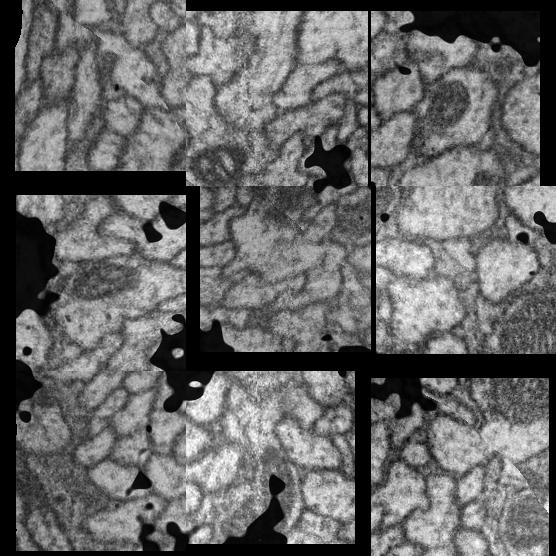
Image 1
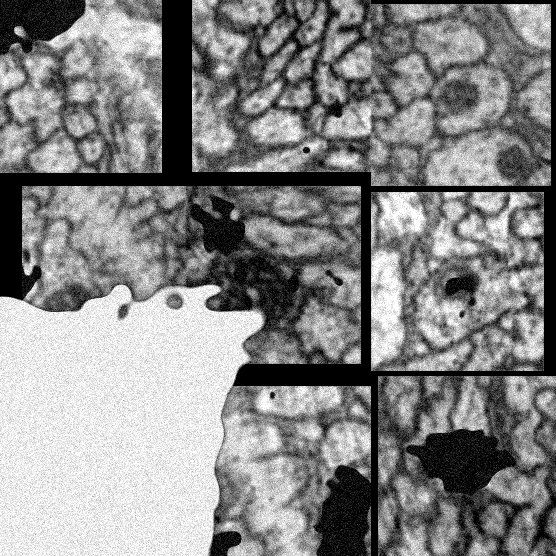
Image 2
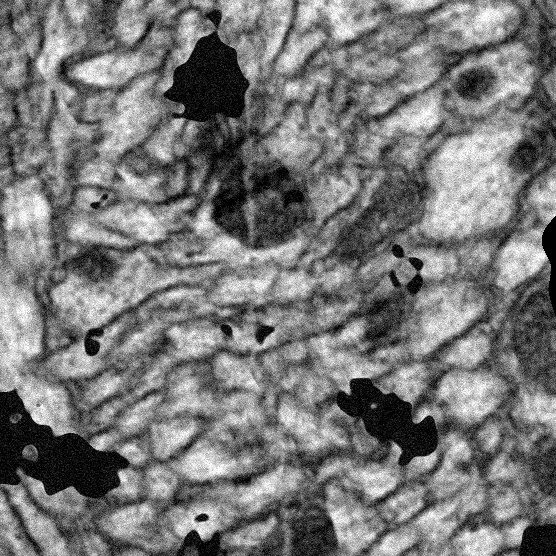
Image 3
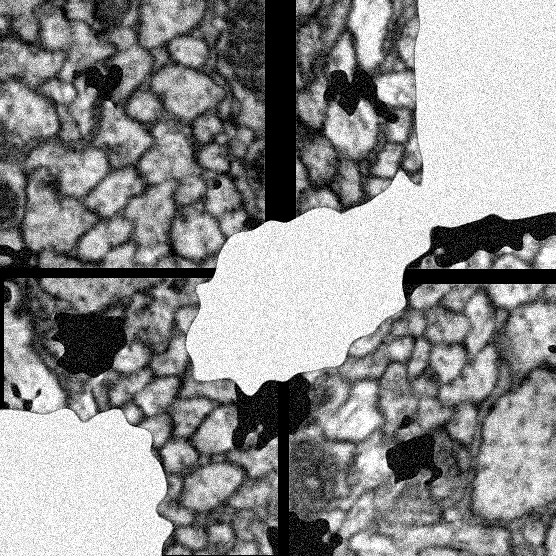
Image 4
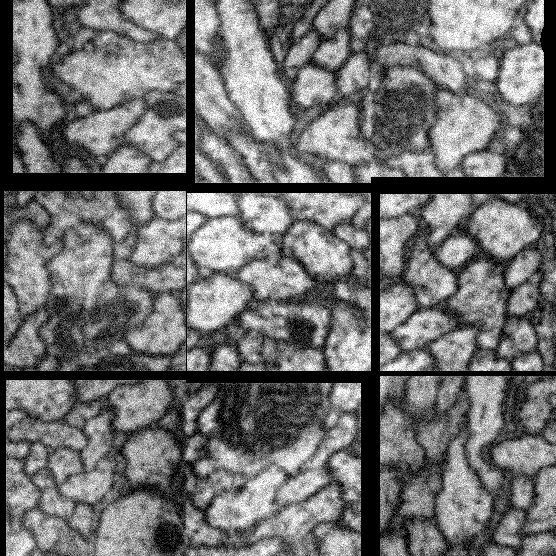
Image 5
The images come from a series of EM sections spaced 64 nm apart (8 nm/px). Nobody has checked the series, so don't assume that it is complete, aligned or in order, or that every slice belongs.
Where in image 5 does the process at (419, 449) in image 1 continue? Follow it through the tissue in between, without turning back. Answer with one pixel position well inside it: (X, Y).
(458, 250)

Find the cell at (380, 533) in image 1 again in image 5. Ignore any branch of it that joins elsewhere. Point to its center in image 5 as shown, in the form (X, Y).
(424, 326)

